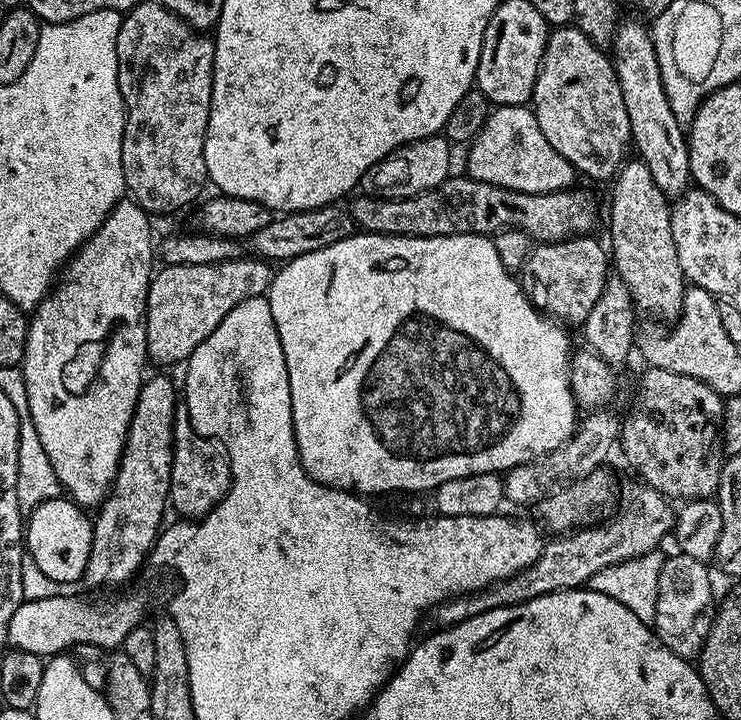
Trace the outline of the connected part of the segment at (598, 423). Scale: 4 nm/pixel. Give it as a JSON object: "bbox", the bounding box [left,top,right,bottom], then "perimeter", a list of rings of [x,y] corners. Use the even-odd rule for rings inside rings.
{"bbox":[503,410,621,505],"perimeter":[[[592,410],[579,421],[578,427],[569,440],[535,460],[531,464],[519,464],[503,473],[504,499],[512,504],[539,505],[545,496],[557,486],[567,485],[574,480],[582,480],[596,468],[605,463],[604,459],[617,447],[620,438],[621,417],[612,410]]]}

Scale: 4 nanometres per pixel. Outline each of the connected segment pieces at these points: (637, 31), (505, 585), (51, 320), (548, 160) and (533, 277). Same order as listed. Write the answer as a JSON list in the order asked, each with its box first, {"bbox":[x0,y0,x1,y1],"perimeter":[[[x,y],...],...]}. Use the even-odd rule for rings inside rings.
[{"bbox":[610,20,692,198],"perimeter":[[[636,20],[619,25],[610,45],[618,86],[622,90],[622,102],[626,102],[626,114],[630,114],[632,148],[646,170],[660,184],[662,194],[679,198],[688,191],[692,175],[688,158],[688,138],[685,125],[674,118],[666,90],[662,86],[662,74],[658,70],[658,58],[654,50],[652,33]],[[616,55],[616,56],[615,56]]]},{"bbox":[426,482,674,630],"perimeter":[[[635,482],[624,492],[620,500],[620,509],[613,520],[605,524],[593,523],[581,527],[571,534],[552,538],[545,543],[542,554],[529,568],[523,568],[518,574],[506,580],[499,580],[484,588],[481,592],[469,592],[467,596],[453,596],[435,604],[426,613],[429,629],[443,630],[461,624],[463,620],[474,618],[483,612],[495,608],[505,608],[511,604],[521,604],[539,596],[549,596],[552,592],[565,592],[567,588],[579,588],[587,585],[606,566],[638,558],[647,552],[657,551],[661,547],[664,535],[674,528],[674,508],[655,488],[643,482]],[[593,527],[593,528],[592,528]]]},{"bbox":[22,198,154,506],"perimeter":[[[121,198],[121,200],[116,203],[114,210],[110,210],[108,219],[105,224],[98,226],[98,230],[92,237],[88,239],[86,243],[82,245],[76,252],[76,255],[68,261],[66,267],[63,269],[62,275],[59,277],[58,283],[53,287],[52,291],[44,297],[44,301],[40,303],[39,306],[31,313],[28,322],[28,337],[26,338],[26,354],[24,355],[24,363],[22,365],[22,371],[24,373],[24,381],[26,382],[26,398],[28,399],[28,409],[30,410],[30,418],[34,422],[36,427],[36,433],[38,438],[42,442],[42,450],[46,450],[46,458],[50,458],[50,466],[54,466],[54,474],[58,478],[61,489],[71,499],[75,500],[77,504],[81,506],[89,506],[88,504],[93,504],[93,506],[99,506],[103,504],[105,496],[108,495],[109,488],[112,487],[112,481],[116,479],[116,471],[120,465],[120,459],[122,458],[122,450],[124,449],[124,443],[128,437],[128,431],[130,430],[130,422],[132,421],[132,415],[134,414],[134,406],[138,402],[138,394],[140,393],[140,386],[144,383],[146,379],[146,371],[144,372],[144,364],[148,360],[148,347],[146,346],[146,330],[144,325],[146,324],[146,313],[148,311],[148,286],[152,282],[152,277],[154,275],[154,267],[152,268],[152,256],[154,260],[154,240],[152,244],[152,224],[150,221],[149,213],[144,211],[144,207],[136,203],[135,200],[131,198]]]},{"bbox":[467,104,578,194],"perimeter":[[[502,104],[493,107],[489,111],[488,121],[482,126],[467,152],[467,175],[482,182],[490,182],[494,186],[502,186],[506,190],[518,190],[526,194],[563,192],[571,189],[575,185],[572,183],[578,179],[576,168],[570,162],[566,162],[566,158],[562,158],[562,154],[558,154],[558,150],[554,150],[550,142],[546,142],[546,134],[542,134],[542,126],[538,126],[535,111],[523,104]]]},{"bbox":[522,234,610,325],"perimeter":[[[592,234],[573,236],[556,244],[536,244],[533,247],[522,269],[522,276],[525,276],[522,287],[532,305],[539,308],[541,313],[565,325],[583,325],[590,310],[594,310],[594,302],[602,298],[602,290],[610,275],[609,253],[596,238]]]}]

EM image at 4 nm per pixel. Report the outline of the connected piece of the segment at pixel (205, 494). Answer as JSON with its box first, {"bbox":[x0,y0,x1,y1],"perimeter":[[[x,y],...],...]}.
{"bbox":[168,406,232,518],"perimeter":[[[184,406],[177,407],[176,421],[174,422],[174,446],[172,447],[172,469],[170,470],[170,490],[168,498],[171,507],[180,511],[179,515],[184,518],[203,518],[221,504],[224,497],[229,495],[232,487],[232,467],[228,461],[228,449],[218,440],[211,440],[198,430],[194,430],[192,419],[188,417],[188,410]]]}

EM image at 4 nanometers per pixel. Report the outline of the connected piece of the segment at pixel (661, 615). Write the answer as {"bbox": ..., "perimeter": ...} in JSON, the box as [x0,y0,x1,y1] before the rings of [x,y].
{"bbox":[652,552,713,660],"perimeter":[[[681,552],[675,555],[669,555],[659,571],[659,594],[652,629],[672,653],[690,660],[699,655],[712,624],[709,614],[713,607],[712,584],[708,566],[703,561]]]}

